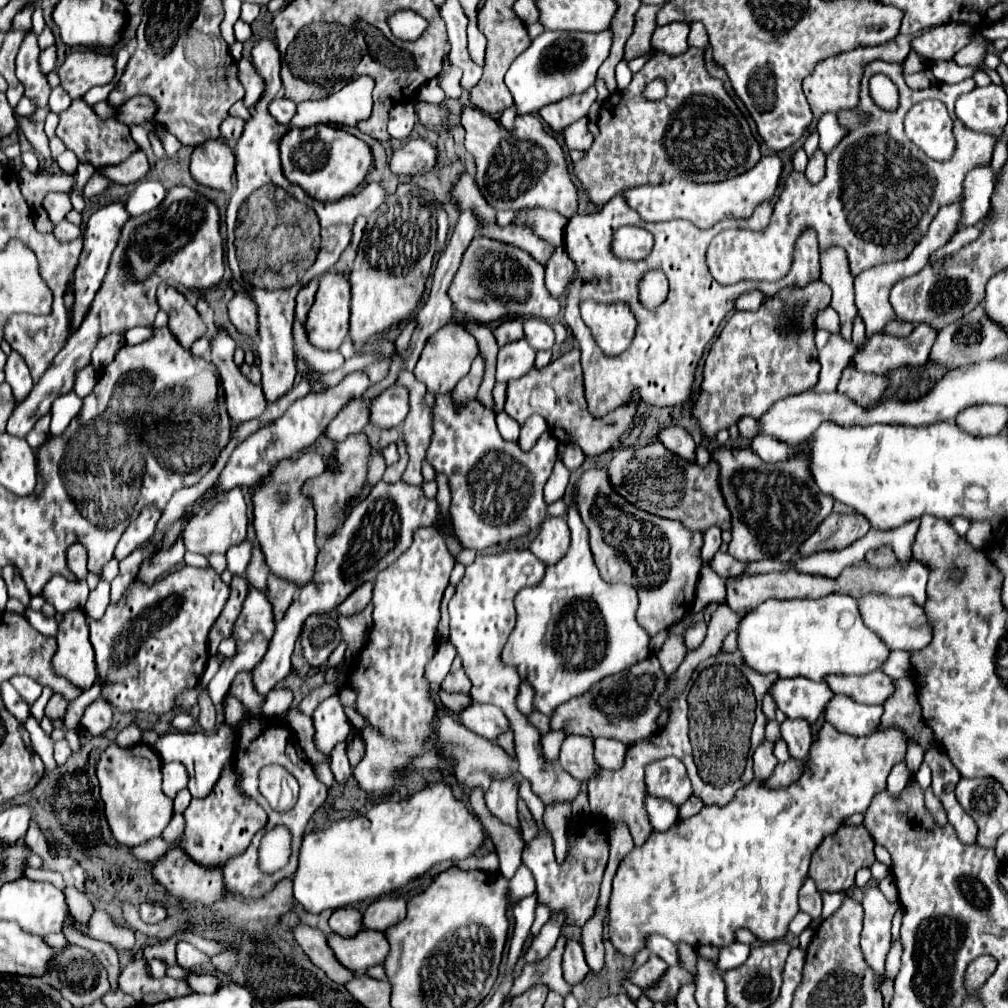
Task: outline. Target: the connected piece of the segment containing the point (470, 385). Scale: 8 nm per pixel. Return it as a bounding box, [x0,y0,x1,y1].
[452,356,484,406]

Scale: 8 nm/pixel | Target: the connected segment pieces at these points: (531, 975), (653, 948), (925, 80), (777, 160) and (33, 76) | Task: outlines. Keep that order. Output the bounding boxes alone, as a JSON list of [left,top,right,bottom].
[[504,936,572,1002],[648,936,682,966],[904,69,932,90],[626,154,784,228],[16,30,50,108]]

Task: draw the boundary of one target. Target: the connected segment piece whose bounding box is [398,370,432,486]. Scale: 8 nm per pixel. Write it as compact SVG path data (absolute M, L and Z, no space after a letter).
M402 370L398 376L398 384L406 384L410 388L410 416L406 418L408 422L402 424L402 440L408 448L410 460L402 474L402 482L422 486L422 462L432 438L432 408L424 402L426 386L418 382L412 372Z

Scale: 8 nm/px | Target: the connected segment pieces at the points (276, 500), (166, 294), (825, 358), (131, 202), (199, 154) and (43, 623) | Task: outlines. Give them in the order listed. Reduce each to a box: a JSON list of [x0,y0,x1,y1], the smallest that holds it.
[[254,452,326,590],[158,286,206,348],[814,336,858,392],[128,180,166,216],[190,140,234,192],[26,608,58,636]]

